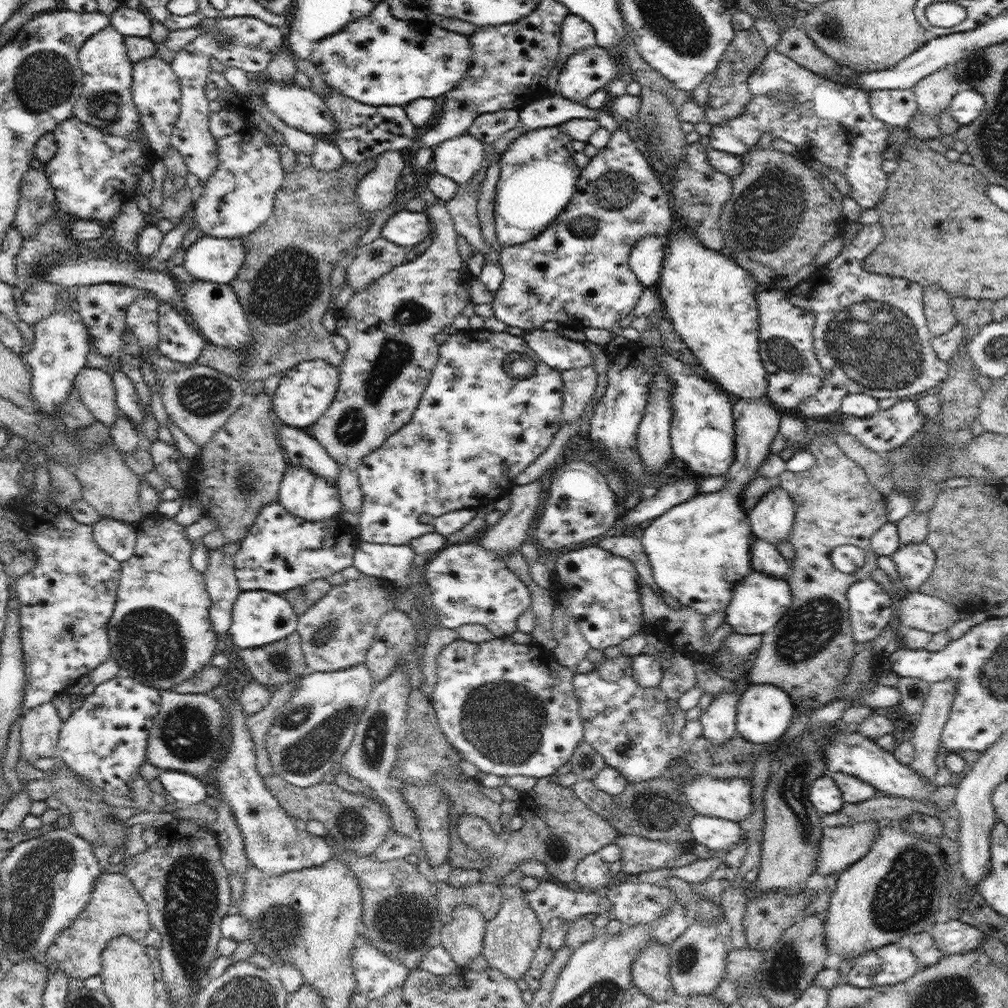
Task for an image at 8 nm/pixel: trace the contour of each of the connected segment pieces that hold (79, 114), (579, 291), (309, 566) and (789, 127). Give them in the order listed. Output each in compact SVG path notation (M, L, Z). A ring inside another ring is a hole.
M111 25L102 28L92 35L79 50L79 63L82 69L82 92L74 104L73 115L80 121L98 129L104 129L111 136L138 137L138 131L143 131L136 104L132 100L132 67L126 45L125 36L117 32Z
M617 129L608 145L581 169L572 200L558 213L556 220L543 232L520 245L501 248L499 266L503 269L501 288L495 293L494 316L508 326L525 330L542 329L544 322L555 320L563 326L604 328L620 335L620 320L632 313L645 290L630 269L628 260L632 247L646 236L663 236L671 230L675 206L667 186L654 175L655 166L646 161L634 143L634 135Z
M268 504L260 510L234 556L236 578L242 591L282 594L352 566L358 545L356 527L346 523L340 514L326 520L308 521L291 514L282 504Z
M766 10L762 11L758 19L755 28L768 46L768 52L748 77L752 100L744 114L712 127L708 135L710 147L742 156L756 146L762 133L772 131L774 138L794 144L800 158L818 159L822 164L844 174L851 186L851 198L862 209L875 208L887 192L888 174L882 170L882 154L889 145L890 128L872 114L869 91L843 80L820 76L778 52L776 46L781 39L781 26L776 24L773 14Z

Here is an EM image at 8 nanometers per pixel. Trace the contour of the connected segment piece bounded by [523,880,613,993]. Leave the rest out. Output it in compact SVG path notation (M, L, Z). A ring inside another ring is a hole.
M541 881L537 888L533 891L526 892L526 901L528 905L534 909L536 916L539 918L542 926L542 937L540 937L540 946L536 949L534 958L528 967L528 971L524 973L523 979L528 983L528 989L532 993L536 993L540 989L541 978L546 967L552 962L552 958L562 945L566 942L566 933L572 925L572 921L576 917L592 914L605 914L605 912L613 910L612 901L606 896L601 896L597 891L583 889L581 892L571 890L564 884Z

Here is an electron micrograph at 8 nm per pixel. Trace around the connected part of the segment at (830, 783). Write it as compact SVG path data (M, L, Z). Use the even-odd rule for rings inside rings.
M825 775L820 776L810 786L808 800L814 805L821 817L839 811L845 803L833 778Z

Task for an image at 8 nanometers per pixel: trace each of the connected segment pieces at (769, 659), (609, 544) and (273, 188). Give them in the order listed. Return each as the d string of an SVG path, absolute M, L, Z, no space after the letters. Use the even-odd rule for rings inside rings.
M820 431L810 440L807 448L816 458L816 463L803 473L795 473L785 470L780 477L780 485L785 488L794 502L795 519L790 531L790 542L796 550L796 557L790 560L792 569L788 573L787 583L790 586L794 601L790 608L774 625L770 632L761 634L761 646L758 649L754 665L748 673L750 683L770 683L784 689L792 699L795 709L795 717L789 725L784 735L777 739L775 752L769 753L772 760L779 763L786 750L793 748L805 735L807 727L810 725L813 713L820 708L827 706L834 699L840 696L840 686L848 680L850 668L852 668L854 655L859 650L860 645L852 634L849 602L847 600L847 590L856 582L868 578L872 570L877 567L877 554L874 554L871 546L871 538L878 532L886 522L887 506L886 496L882 495L872 482L864 469L858 462L848 458L838 447L835 436L830 433ZM842 544L854 544L865 550L865 563L863 567L849 574L841 572L834 567L830 561L830 552Z
M627 535L611 536L603 538L596 545L600 545L608 552L622 556L622 558L628 558L630 562L634 562L634 566L636 566L639 574L639 580L651 586L658 594L658 598L663 599L661 589L654 581L650 560L640 539Z
M244 126L238 132L217 139L216 149L216 172L202 186L202 194L193 204L191 219L205 236L242 238L262 227L274 210L276 192L285 175L278 146L258 128Z

